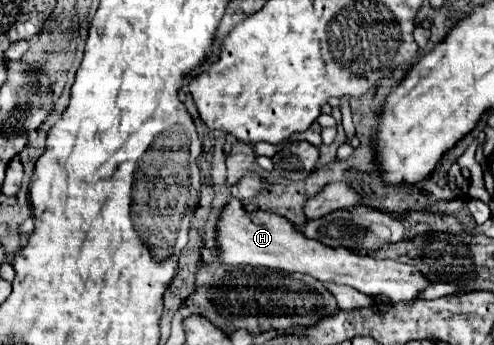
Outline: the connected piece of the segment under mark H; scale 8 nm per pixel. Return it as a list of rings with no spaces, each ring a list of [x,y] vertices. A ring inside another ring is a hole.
[[[231,198],[221,210],[217,224],[217,256],[223,264],[251,264],[265,266],[283,272],[309,274],[321,282],[347,284],[369,296],[385,296],[393,304],[411,304],[431,284],[431,280],[415,266],[401,264],[397,260],[377,260],[371,256],[353,254],[347,248],[329,248],[317,240],[303,236],[289,220],[273,212],[247,212],[241,200]]]

